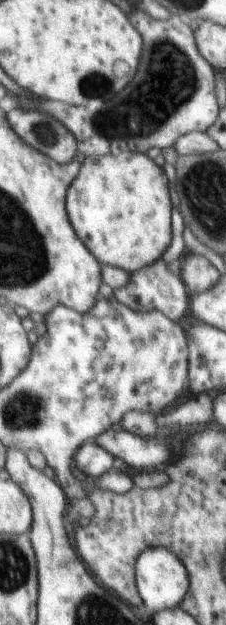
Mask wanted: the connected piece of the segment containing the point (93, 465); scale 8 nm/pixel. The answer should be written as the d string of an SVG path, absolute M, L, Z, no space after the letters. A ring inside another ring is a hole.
M86 441L74 455L75 464L82 475L90 479L103 479L114 464L114 457L94 441Z

